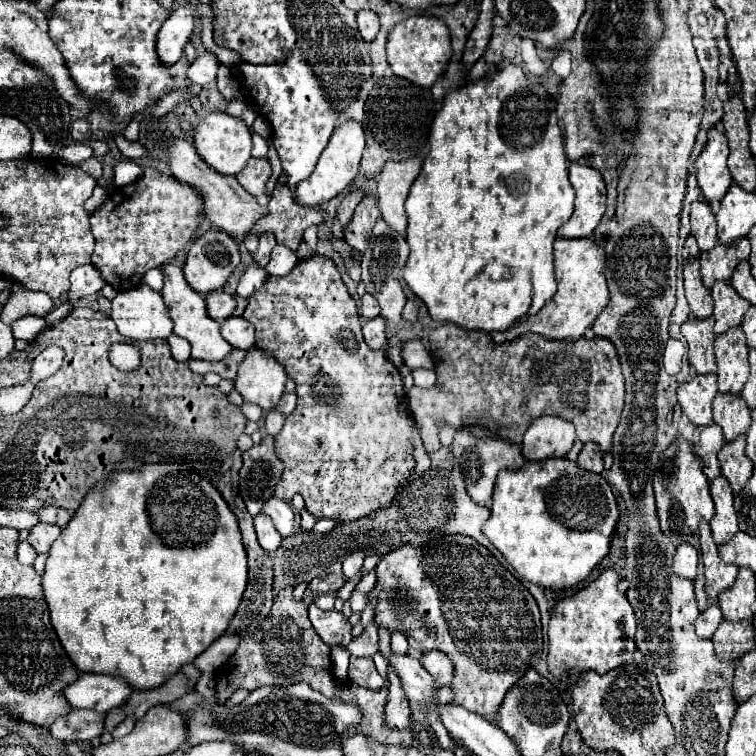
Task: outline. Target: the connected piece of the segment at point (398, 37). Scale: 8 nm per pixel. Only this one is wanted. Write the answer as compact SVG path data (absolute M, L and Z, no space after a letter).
M413 15L401 23L397 23L387 37L387 61L395 75L419 85L431 87L435 79L445 71L451 59L451 41L449 29L443 19L427 17L427 15Z

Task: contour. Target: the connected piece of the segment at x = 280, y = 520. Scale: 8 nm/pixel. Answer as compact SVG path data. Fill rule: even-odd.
M273 497L263 505L263 513L273 519L275 529L281 533L281 537L293 537L301 533L301 527L295 527L295 515L289 503Z

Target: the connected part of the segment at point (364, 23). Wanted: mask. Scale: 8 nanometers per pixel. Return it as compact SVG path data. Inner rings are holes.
M361 9L357 13L357 25L359 25L361 37L365 41L373 41L377 31L379 31L379 17L371 9Z

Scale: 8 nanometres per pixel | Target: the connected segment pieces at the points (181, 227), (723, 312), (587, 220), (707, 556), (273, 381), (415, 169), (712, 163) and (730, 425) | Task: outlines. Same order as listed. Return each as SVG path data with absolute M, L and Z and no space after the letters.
M145 167L137 181L125 187L113 187L107 201L91 213L95 237L91 261L117 291L135 289L149 269L171 263L179 249L191 243L201 221L203 195L195 187L177 181L173 175L159 173L153 167Z
M717 281L711 287L711 293L713 293L713 301L715 301L715 309L713 309L715 333L721 335L721 333L729 331L731 327L741 325L743 315L747 313L751 303L747 303L727 281Z
M569 165L569 181L575 189L575 211L571 219L557 231L557 237L583 239L589 237L605 213L605 183L601 173L585 165Z
M707 521L699 523L699 543L701 543L703 565L705 565L705 591L709 595L709 603L715 603L717 595L735 581L739 565L721 561Z
M253 349L239 365L235 389L241 393L243 401L271 411L285 391L285 381L285 369L269 353Z
M421 159L407 161L387 161L377 179L377 207L381 211L383 221L397 233L405 235L407 215L405 215L405 199L413 181L421 171Z
M719 125L707 131L707 145L695 159L695 175L703 191L705 201L717 203L723 199L733 179L727 167L729 145L723 129Z
M717 393L713 401L713 421L723 429L725 441L733 441L737 435L747 433L751 425L751 413L739 395Z

